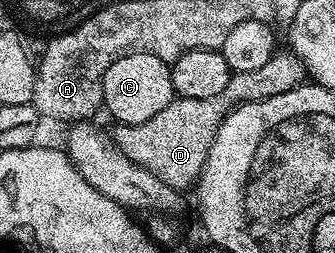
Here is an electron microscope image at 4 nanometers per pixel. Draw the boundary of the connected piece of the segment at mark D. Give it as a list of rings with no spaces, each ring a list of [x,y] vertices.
[[[278,49],[273,58],[263,64],[263,68],[255,68],[255,72],[233,74],[227,88],[223,88],[219,96],[211,96],[207,100],[174,97],[167,108],[151,116],[151,120],[143,120],[143,124],[134,126],[118,125],[111,137],[116,146],[135,164],[159,176],[163,184],[185,192],[188,186],[189,189],[196,187],[197,179],[203,172],[203,164],[207,164],[215,132],[219,132],[219,124],[223,124],[228,114],[245,102],[283,96],[283,92],[291,92],[296,86],[302,85],[306,78],[307,71],[301,57],[293,53],[292,49]]]

